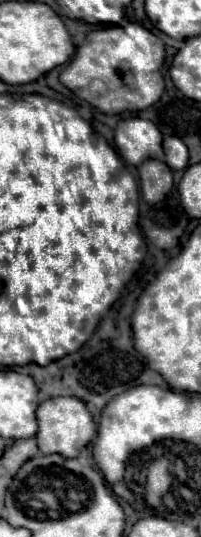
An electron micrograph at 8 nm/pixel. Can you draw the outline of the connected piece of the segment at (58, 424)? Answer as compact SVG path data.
M54 397L44 401L36 411L36 419L38 419L36 443L44 455L58 453L64 459L74 459L92 441L96 433L96 423L90 411L86 409L84 401L78 397Z

